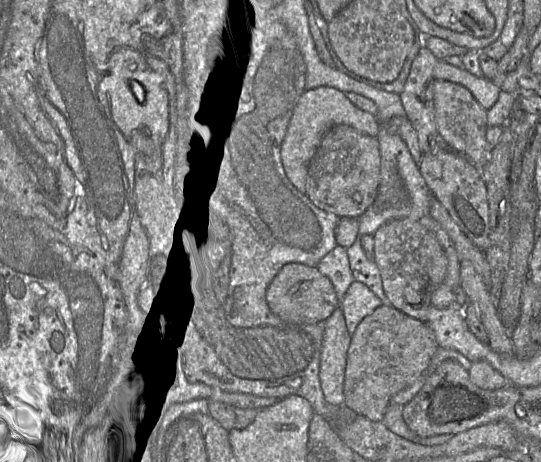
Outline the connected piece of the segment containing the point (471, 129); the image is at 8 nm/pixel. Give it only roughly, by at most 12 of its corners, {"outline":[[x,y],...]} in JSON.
{"outline":[[435,79],[438,132],[452,151],[488,147],[487,110],[466,87]]}

